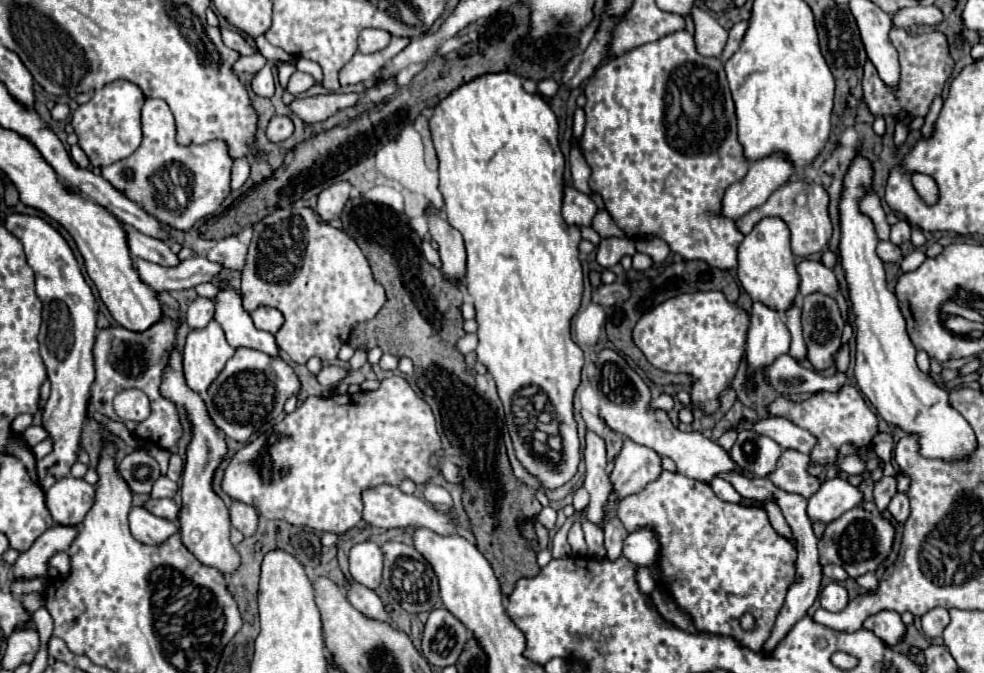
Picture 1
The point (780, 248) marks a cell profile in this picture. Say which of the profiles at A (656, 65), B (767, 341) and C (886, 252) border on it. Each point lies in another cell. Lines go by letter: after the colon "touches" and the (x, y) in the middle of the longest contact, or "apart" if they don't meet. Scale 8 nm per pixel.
A: touches (736, 252)
B: touches (769, 306)
C: apart

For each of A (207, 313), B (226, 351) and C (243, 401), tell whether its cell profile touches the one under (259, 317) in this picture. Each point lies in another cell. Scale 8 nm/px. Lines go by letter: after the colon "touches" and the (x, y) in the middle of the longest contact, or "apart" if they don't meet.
A: apart
B: apart
C: apart

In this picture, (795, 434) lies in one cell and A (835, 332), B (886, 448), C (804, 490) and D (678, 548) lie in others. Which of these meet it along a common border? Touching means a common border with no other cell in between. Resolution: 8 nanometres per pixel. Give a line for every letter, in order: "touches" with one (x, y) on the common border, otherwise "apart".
A: apart
B: apart
C: touches (797, 450)
D: apart

